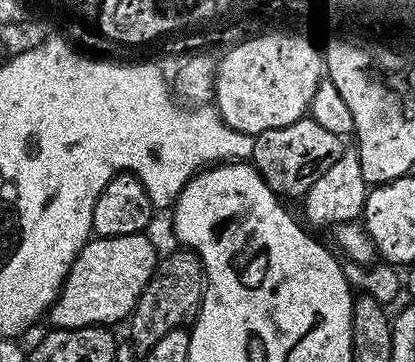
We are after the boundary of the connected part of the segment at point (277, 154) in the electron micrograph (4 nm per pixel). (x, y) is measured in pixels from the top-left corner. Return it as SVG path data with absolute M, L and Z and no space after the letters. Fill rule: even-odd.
M305 116L289 126L270 128L255 135L250 162L277 196L299 199L312 187L314 180L320 179L333 166L334 160L343 156L345 149L345 139L339 138L334 132L326 132L322 124Z

